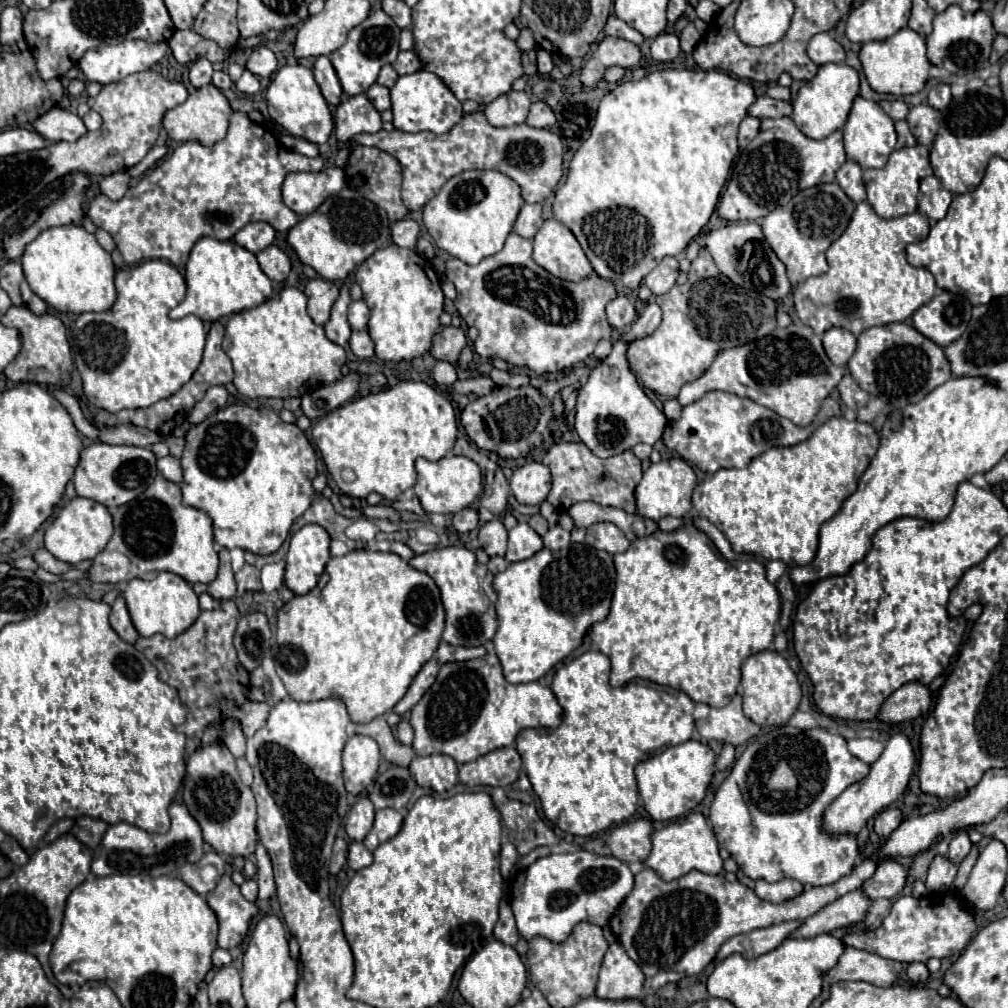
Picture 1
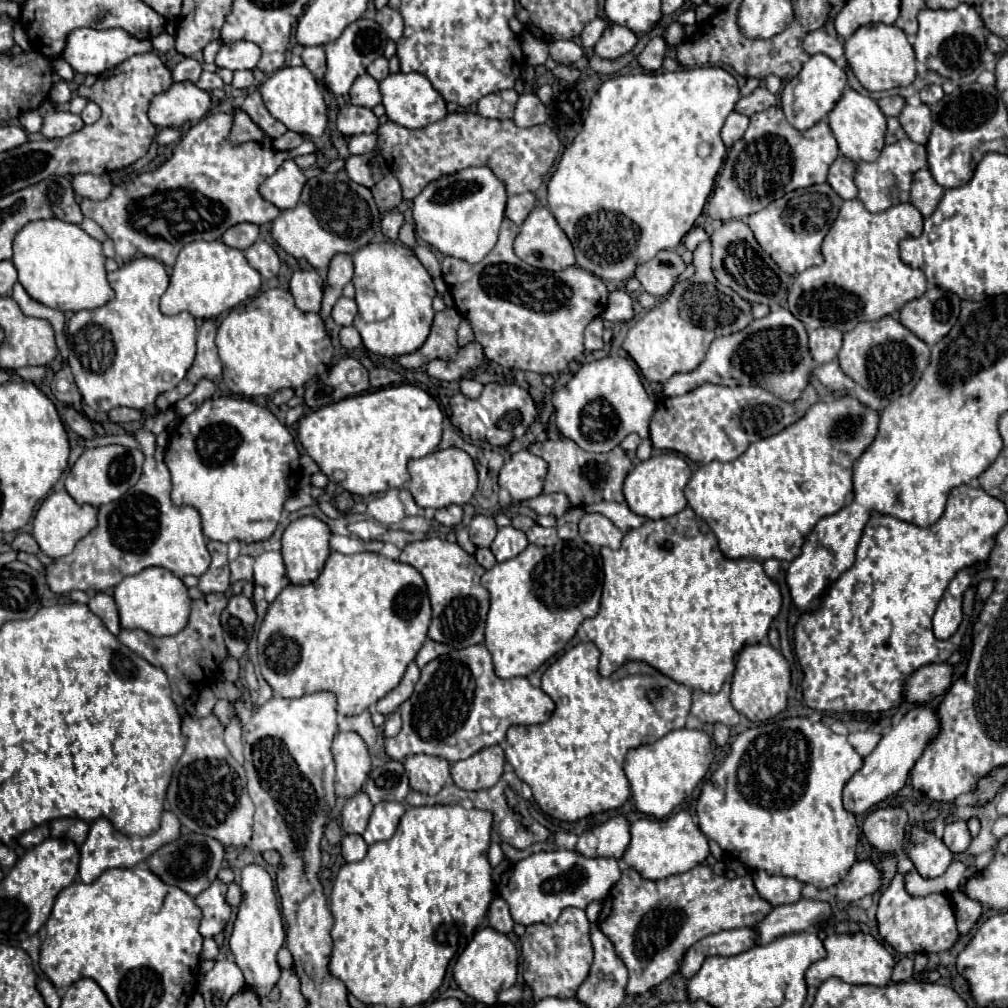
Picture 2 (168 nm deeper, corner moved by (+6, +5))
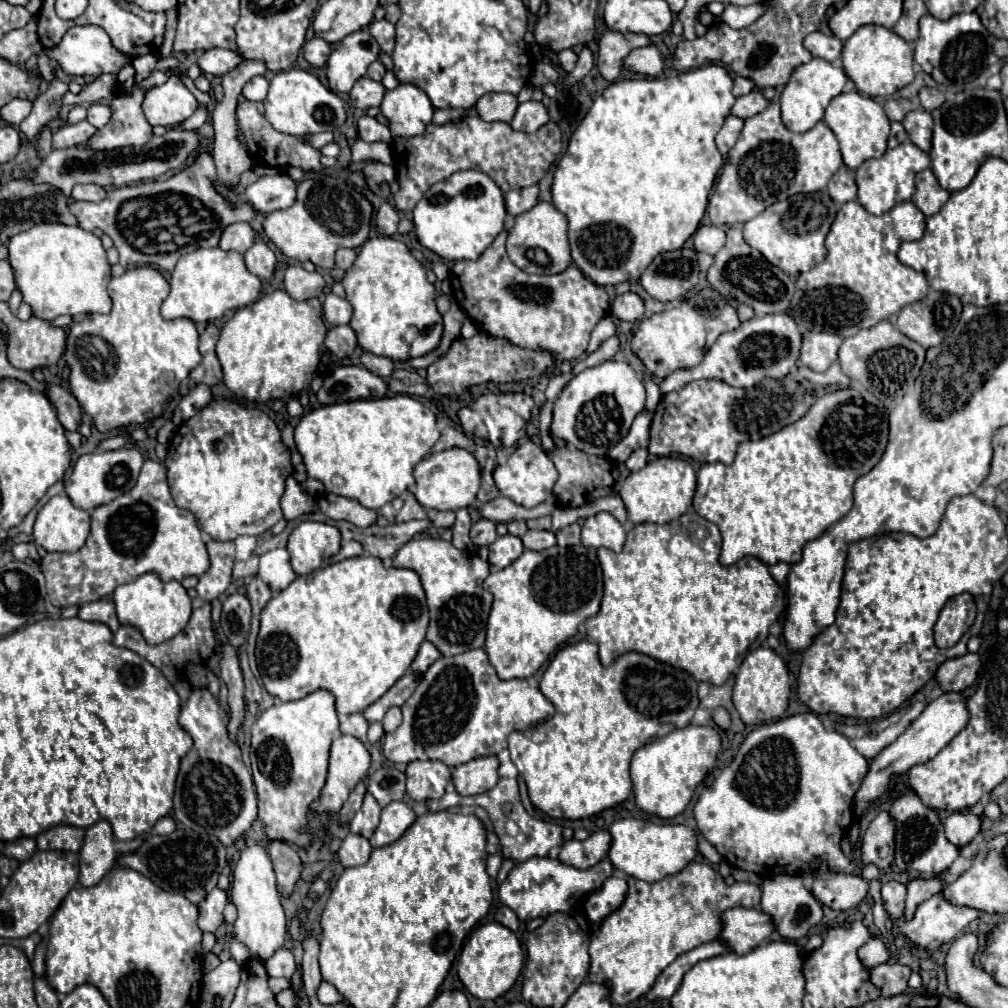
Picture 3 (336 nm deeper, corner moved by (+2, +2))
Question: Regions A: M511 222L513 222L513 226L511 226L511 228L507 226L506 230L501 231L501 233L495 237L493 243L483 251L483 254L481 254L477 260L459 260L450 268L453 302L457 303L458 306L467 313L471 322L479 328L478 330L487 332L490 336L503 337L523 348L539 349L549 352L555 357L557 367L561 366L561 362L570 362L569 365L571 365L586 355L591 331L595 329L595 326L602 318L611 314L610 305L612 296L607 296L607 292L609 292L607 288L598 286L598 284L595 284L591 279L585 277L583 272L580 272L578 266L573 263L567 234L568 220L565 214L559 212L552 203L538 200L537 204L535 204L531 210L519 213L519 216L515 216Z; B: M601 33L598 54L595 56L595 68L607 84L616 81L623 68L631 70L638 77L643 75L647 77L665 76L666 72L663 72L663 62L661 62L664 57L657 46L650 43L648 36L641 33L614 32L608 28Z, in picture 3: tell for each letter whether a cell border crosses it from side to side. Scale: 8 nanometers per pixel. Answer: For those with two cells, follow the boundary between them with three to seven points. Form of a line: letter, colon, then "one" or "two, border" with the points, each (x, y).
A: two, border (506, 229), (506, 255), (525, 271), (537, 274), (558, 273), (572, 263)
B: two, border (649, 43), (635, 47), (622, 60), (623, 67)

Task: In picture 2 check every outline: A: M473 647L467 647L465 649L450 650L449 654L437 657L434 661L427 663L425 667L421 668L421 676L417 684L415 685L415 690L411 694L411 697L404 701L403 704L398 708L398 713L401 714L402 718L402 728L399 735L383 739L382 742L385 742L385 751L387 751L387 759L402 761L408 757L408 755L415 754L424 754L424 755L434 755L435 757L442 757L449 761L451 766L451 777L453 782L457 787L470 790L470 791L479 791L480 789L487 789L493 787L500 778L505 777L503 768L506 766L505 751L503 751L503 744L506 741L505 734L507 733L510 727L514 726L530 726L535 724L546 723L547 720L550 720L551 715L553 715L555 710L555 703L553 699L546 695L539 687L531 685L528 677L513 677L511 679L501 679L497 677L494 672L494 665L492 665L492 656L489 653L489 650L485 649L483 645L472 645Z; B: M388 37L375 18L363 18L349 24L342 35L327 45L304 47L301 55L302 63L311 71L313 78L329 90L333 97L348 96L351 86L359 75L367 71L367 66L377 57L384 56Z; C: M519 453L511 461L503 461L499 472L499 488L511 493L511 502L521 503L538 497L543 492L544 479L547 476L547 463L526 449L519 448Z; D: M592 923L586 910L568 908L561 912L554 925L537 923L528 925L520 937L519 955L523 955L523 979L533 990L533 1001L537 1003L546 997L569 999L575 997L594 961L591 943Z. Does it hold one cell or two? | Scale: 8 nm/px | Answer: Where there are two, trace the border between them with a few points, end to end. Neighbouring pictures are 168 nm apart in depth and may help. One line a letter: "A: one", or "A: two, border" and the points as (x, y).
A: two, border (502, 745), (498, 743), (486, 746), (467, 758), (456, 760), (452, 764)
B: two, border (324, 46), (326, 70), (322, 83)
C: one
D: one

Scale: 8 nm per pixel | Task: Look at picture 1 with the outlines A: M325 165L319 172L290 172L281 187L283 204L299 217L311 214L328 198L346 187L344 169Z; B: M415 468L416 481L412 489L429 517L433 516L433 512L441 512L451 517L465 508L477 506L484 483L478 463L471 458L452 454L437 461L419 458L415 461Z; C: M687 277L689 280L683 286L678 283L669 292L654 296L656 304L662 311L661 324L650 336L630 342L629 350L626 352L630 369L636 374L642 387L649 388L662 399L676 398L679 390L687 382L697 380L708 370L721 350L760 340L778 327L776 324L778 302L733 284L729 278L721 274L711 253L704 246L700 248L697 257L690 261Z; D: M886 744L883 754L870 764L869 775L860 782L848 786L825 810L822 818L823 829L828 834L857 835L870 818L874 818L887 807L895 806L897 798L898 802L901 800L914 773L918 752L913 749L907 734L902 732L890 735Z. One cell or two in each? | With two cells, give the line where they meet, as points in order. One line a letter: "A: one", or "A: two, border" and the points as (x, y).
A: one
B: one
C: one
D: one

